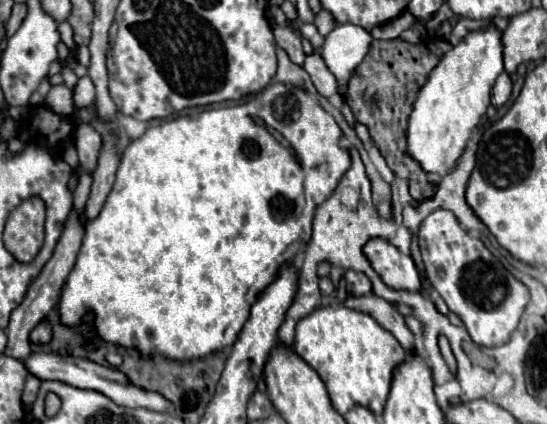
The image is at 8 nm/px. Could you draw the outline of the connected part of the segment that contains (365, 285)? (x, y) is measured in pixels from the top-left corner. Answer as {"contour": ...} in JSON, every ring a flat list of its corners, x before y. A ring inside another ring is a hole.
{"contour":[[348,270,346,272,346,290,350,296,364,296,364,294,372,294,372,284,368,282,366,274]]}

